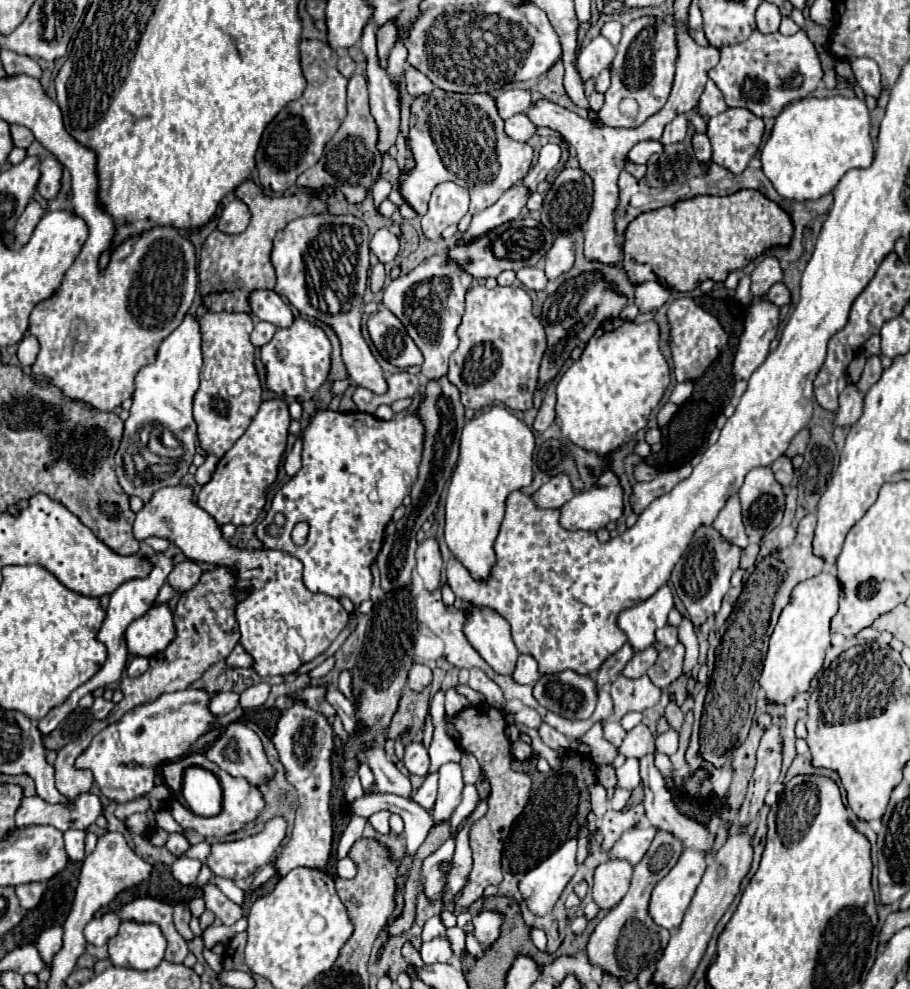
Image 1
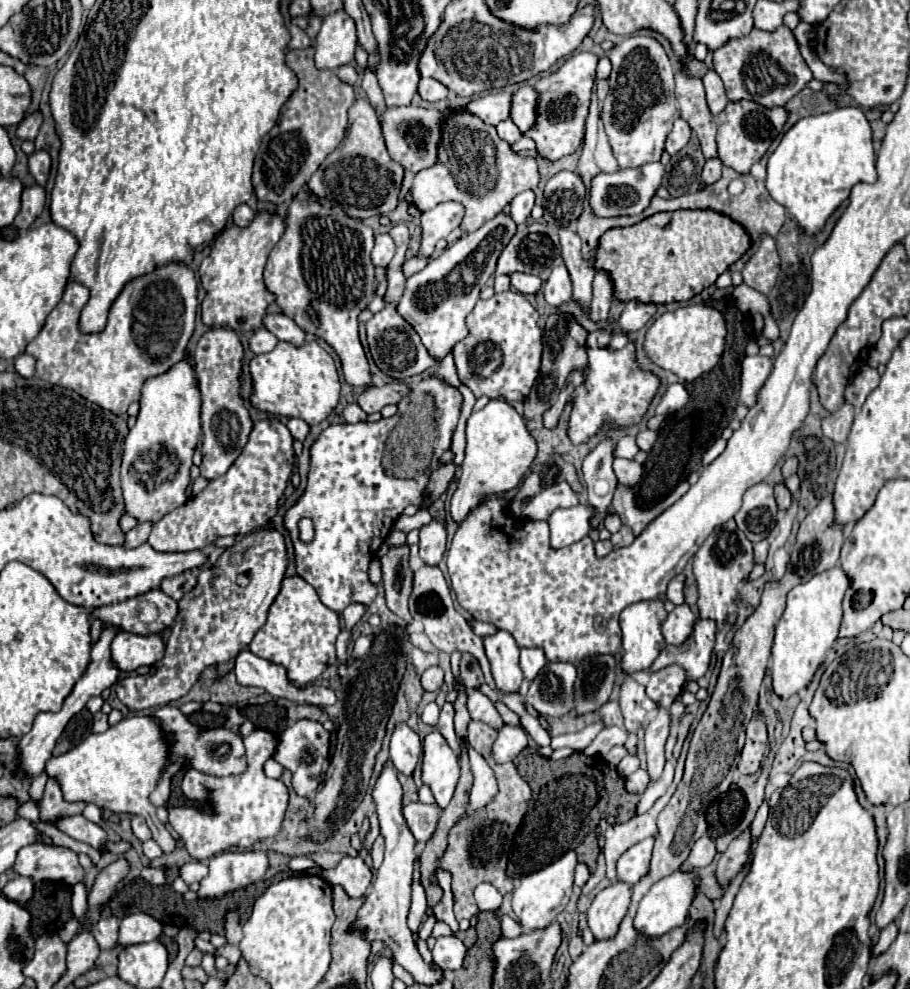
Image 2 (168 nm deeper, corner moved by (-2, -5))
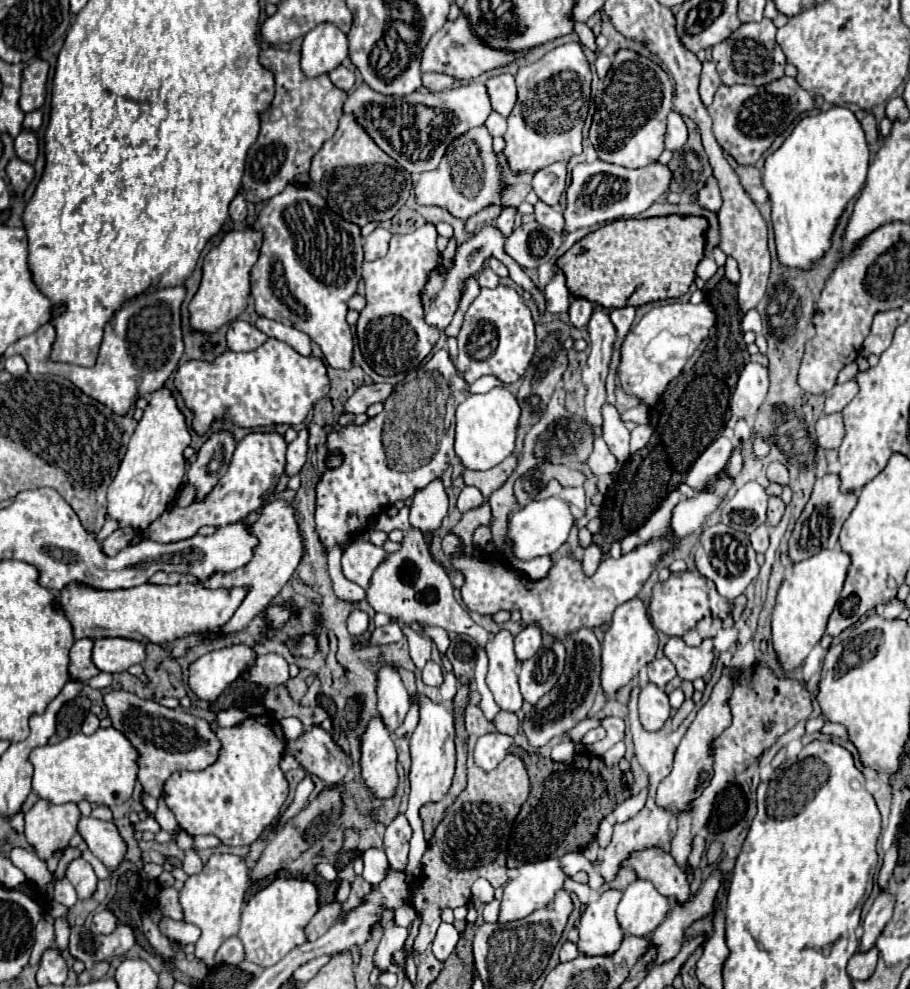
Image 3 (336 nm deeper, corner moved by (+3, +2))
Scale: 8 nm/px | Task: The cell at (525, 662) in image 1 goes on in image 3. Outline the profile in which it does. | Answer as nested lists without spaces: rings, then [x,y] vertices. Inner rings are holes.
[[[535,625],[525,627],[517,637],[515,637],[515,655],[519,661],[525,661],[537,653],[541,647],[541,629]]]

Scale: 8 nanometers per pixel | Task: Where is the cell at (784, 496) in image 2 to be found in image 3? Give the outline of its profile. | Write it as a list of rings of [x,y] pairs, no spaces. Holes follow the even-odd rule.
[[[769,497],[769,509],[767,509],[767,521],[771,525],[779,525],[781,517],[785,511],[785,503],[781,501],[781,497]]]

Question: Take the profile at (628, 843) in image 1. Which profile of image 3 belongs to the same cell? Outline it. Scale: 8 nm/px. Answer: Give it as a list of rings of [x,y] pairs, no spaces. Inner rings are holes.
[[[661,847],[647,849],[641,853],[633,853],[631,859],[623,863],[623,867],[629,867],[637,871],[641,879],[651,881],[661,895],[665,895],[673,905],[683,905],[689,901],[689,881],[683,869],[677,869],[673,865],[673,859],[669,853],[663,853]]]

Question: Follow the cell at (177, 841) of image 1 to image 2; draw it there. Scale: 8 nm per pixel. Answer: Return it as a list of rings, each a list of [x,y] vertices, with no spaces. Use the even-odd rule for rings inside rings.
[[[140,714],[140,716],[120,720],[116,726],[110,726],[102,734],[90,734],[82,744],[74,746],[70,752],[50,758],[46,764],[46,772],[48,772],[48,776],[58,778],[58,784],[60,784],[68,802],[84,800],[84,802],[96,804],[102,810],[108,808],[114,814],[140,814],[140,816],[144,816],[148,828],[152,830],[152,838],[158,842],[158,846],[164,850],[164,854],[170,854],[176,850],[176,838],[156,818],[156,808],[152,806],[148,796],[156,788],[166,766],[170,764],[170,748],[172,746],[174,746],[174,734],[168,734],[166,730],[162,730],[160,718]]]

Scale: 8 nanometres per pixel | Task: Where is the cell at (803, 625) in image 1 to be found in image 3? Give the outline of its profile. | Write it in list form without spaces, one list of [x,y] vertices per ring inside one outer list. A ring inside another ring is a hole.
[[[823,549],[821,553],[809,559],[793,563],[791,569],[787,571],[787,577],[783,579],[777,591],[777,603],[771,617],[775,653],[787,671],[791,671],[793,667],[799,667],[809,655],[809,651],[823,637],[827,619],[839,601],[849,565],[851,565],[851,559],[845,551]]]

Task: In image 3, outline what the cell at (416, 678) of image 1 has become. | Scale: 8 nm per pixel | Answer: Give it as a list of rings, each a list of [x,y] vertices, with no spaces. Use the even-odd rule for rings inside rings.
[[[429,661],[429,663],[423,667],[423,683],[425,683],[425,685],[439,687],[439,685],[443,683],[443,671],[441,671],[441,665]]]

